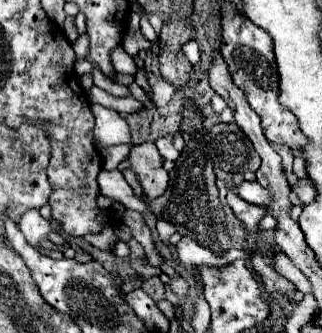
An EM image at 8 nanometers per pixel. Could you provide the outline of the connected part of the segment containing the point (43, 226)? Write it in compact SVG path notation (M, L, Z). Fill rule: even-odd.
M32 209L32 211L24 213L24 217L20 219L18 227L20 227L20 231L22 231L24 237L26 237L26 241L28 241L32 247L36 247L36 249L46 249L46 247L42 245L42 241L48 239L52 227L50 227L50 223L48 223L38 211Z

